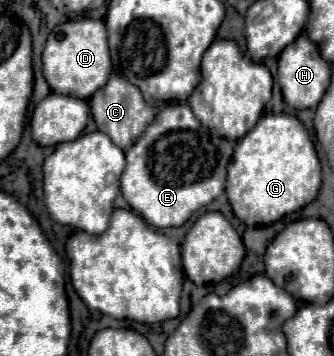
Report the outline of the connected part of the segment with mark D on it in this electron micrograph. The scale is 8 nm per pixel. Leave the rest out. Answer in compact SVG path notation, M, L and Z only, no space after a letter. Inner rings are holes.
M79 18L53 28L43 48L43 76L53 92L75 98L91 98L95 90L103 88L111 74L111 60L107 48L107 30L103 20Z

